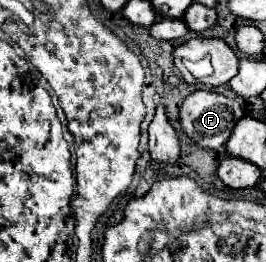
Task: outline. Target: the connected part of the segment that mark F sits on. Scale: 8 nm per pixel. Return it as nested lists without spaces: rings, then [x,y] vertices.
[[[198,90],[190,94],[182,106],[180,106],[180,118],[182,118],[182,130],[202,148],[214,148],[220,150],[226,146],[226,140],[230,138],[230,132],[234,130],[234,124],[246,116],[244,106],[236,98],[228,98],[218,92],[210,90]]]

